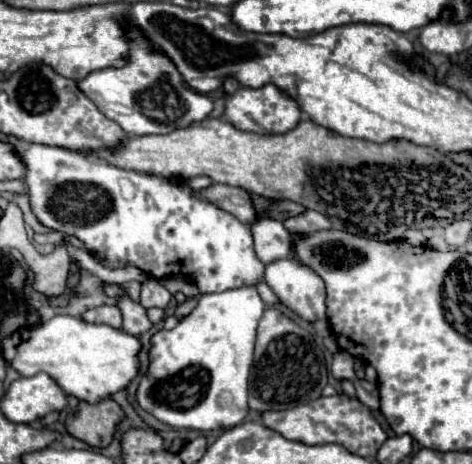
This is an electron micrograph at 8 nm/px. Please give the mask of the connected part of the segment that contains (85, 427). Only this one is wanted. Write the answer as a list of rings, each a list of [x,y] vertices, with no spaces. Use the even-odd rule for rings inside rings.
[[[107,398],[99,404],[79,402],[75,414],[69,414],[65,424],[71,436],[95,448],[105,448],[111,444],[123,418],[123,408],[113,398]]]

